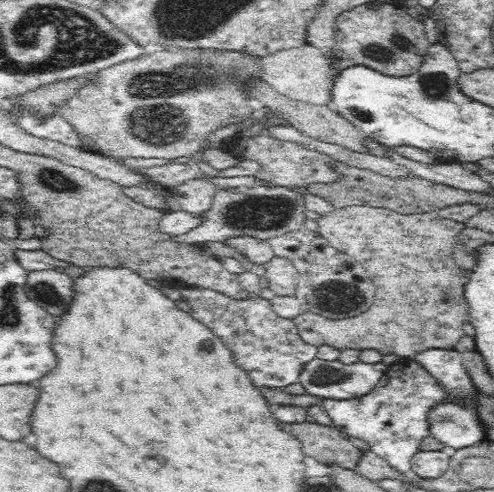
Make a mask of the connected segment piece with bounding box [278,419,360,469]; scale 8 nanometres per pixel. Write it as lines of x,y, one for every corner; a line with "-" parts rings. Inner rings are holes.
312,419
306,422
282,423
280,428
298,440
302,453
321,463
335,462
347,469
354,469
360,450
348,439
340,437
332,425
318,424

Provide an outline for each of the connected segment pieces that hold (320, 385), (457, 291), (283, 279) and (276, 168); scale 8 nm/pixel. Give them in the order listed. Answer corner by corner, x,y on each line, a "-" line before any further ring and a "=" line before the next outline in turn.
319,358
314,359
310,364
304,366
304,370
299,377
299,382
304,385
308,395
315,396
324,400
359,400
362,396
370,394
380,382
382,382
386,365
380,363
355,363
344,364
338,361
323,361
=
366,206
332,209
321,215
316,220
315,234
334,250
360,262
374,280
377,294
369,310
355,317
332,320
311,313
294,317
301,339
317,347
374,349
409,360
425,350
451,348
454,338
462,338
462,328
474,336
474,328
466,323
466,310
458,306
458,296
462,298
462,286
468,278
458,274
458,266
450,262
450,248
454,248
462,227
464,224
435,213
404,215
=
274,255
262,264
262,267
266,270
264,276
268,279
268,287
277,295
292,296
295,294
298,273
291,260
=
263,131
260,135
248,139
246,149
240,152
240,156
262,163
264,172
254,177
262,182
272,183
277,187
304,187
314,183
334,182
338,178
338,174
334,173
329,166
332,160
327,156
311,150
304,150
289,142
274,140
265,136

